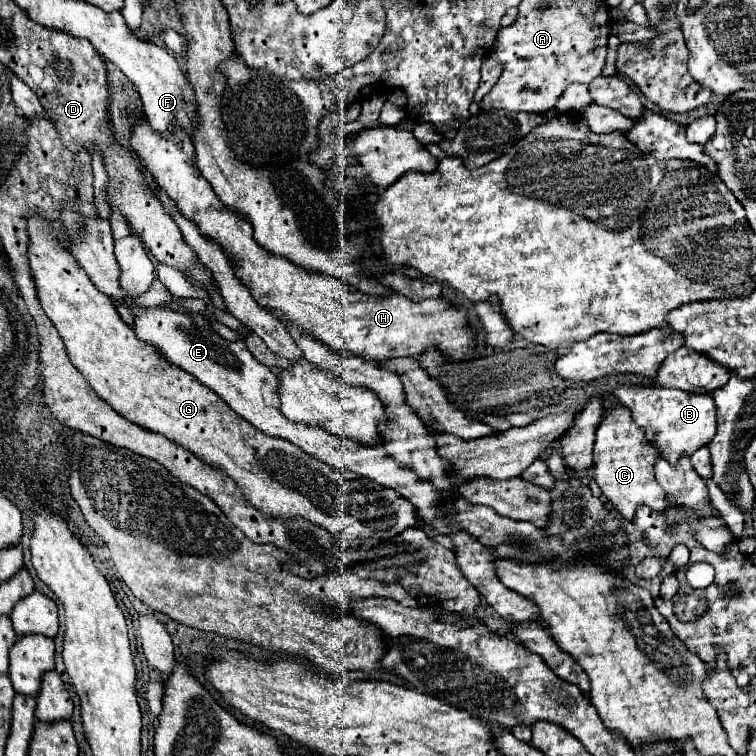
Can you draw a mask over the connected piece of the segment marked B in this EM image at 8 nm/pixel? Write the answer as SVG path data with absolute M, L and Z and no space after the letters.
M620 386L612 396L626 408L630 408L634 422L646 428L646 438L654 442L672 466L682 456L692 456L694 450L708 446L716 434L716 404L710 394L694 394L682 390L670 390L660 386Z

